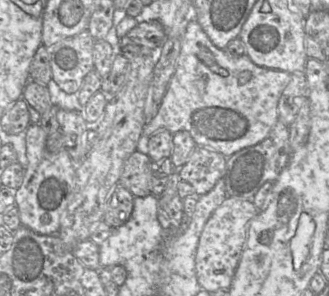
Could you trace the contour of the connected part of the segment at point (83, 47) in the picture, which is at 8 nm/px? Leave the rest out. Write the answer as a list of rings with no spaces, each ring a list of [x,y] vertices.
[[[86,29],[46,47],[52,80],[67,94],[77,93],[85,76],[94,69],[95,40]]]

